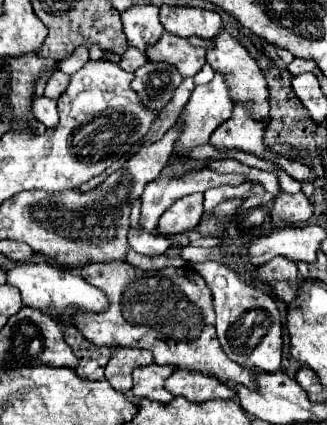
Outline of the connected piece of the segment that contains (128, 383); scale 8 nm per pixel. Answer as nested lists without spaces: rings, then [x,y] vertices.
[[[114,348],[112,358],[106,366],[106,380],[116,388],[128,392],[132,388],[132,370],[136,366],[152,364],[152,356],[148,350],[136,348]]]

